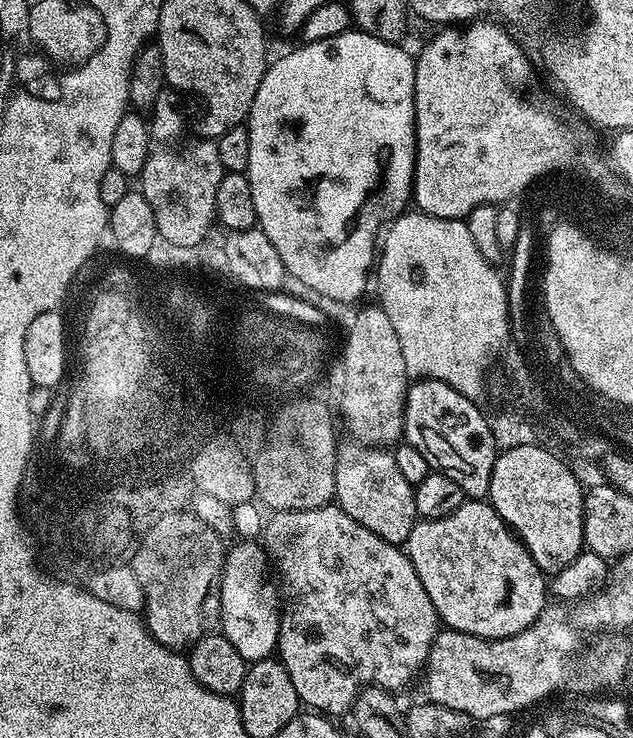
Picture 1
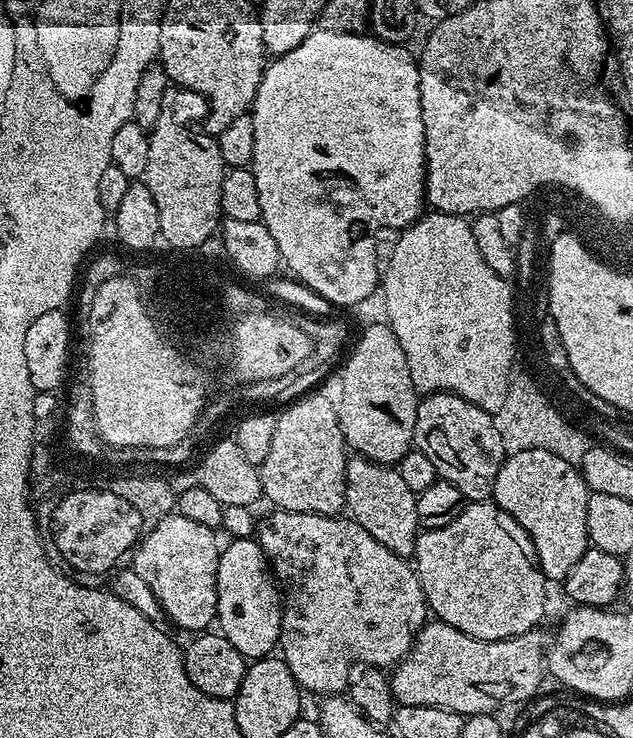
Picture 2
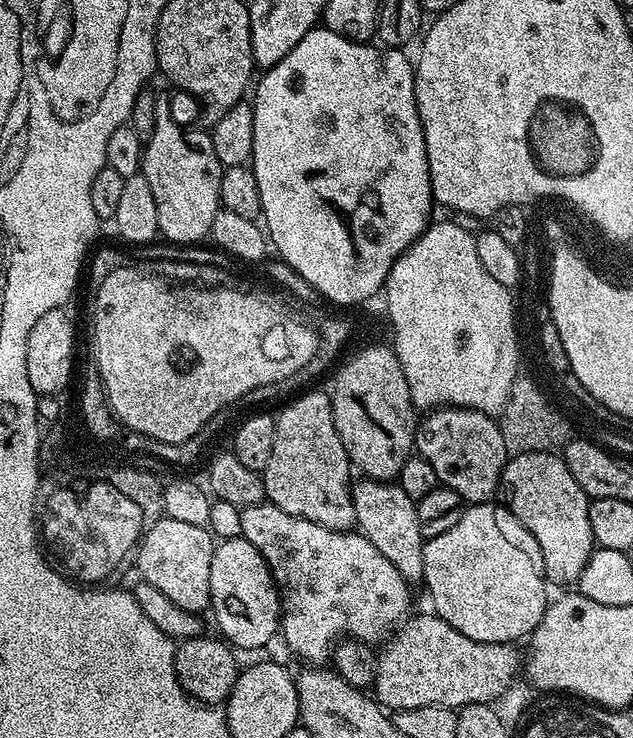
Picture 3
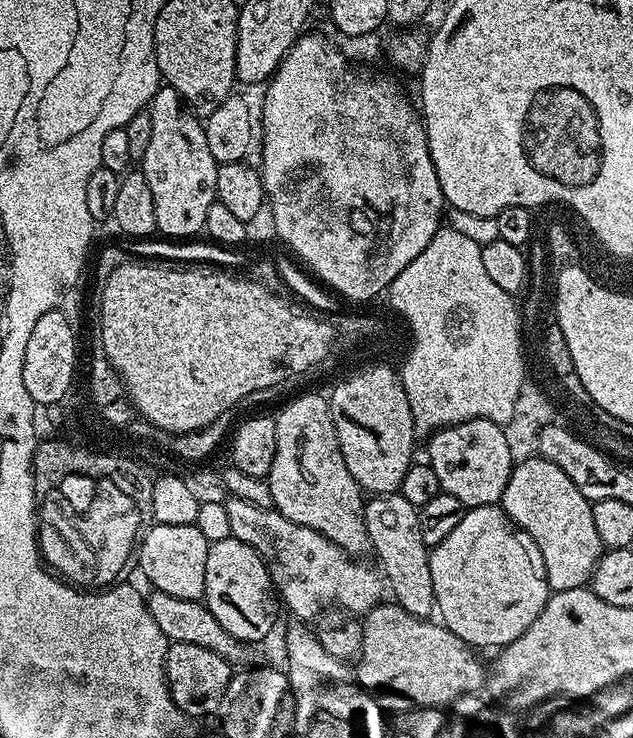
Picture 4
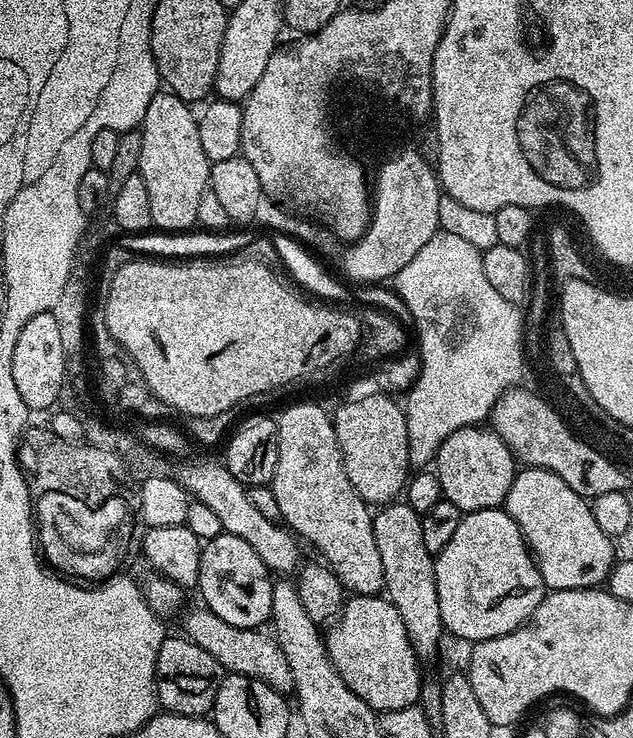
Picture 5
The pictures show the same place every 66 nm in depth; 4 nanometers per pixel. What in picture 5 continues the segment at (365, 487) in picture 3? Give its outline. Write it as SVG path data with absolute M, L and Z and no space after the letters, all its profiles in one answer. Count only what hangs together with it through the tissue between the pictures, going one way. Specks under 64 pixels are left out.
M393 502L383 505L373 515L374 542L378 542L378 555L382 558L382 574L384 575L384 592L386 599L402 614L402 622L406 626L406 634L412 639L412 645L421 657L432 656L440 648L440 639L446 636L442 622L442 610L438 610L438 586L434 582L434 554L426 550L426 542L422 539L422 516L406 502Z

